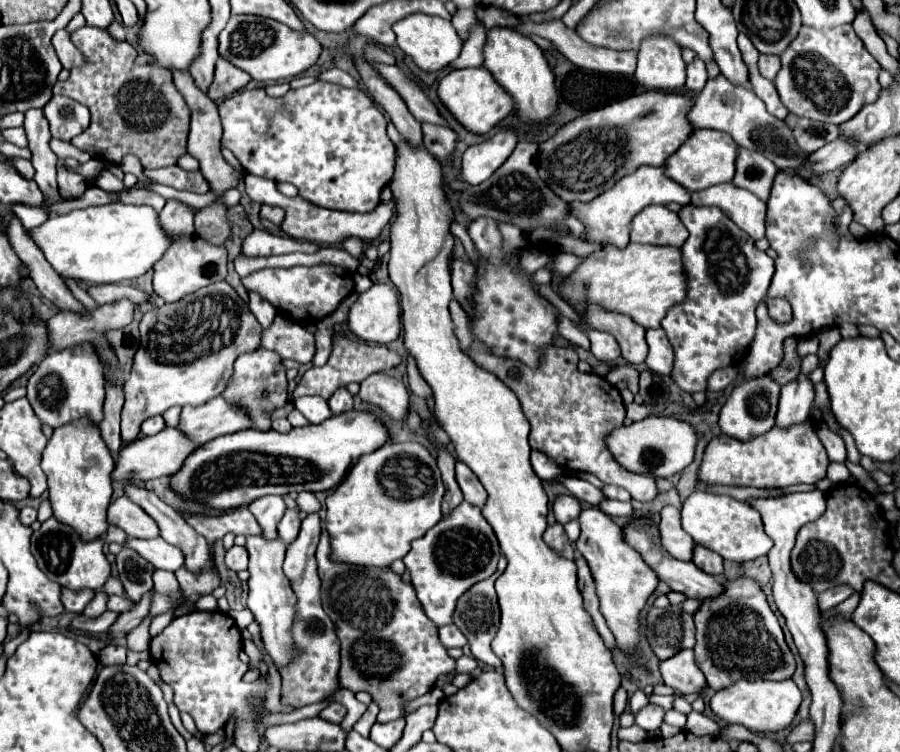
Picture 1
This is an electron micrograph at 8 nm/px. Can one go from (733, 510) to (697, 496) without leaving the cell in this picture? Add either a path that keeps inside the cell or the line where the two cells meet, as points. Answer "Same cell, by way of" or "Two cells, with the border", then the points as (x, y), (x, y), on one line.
Same cell, by way of (715, 504)

